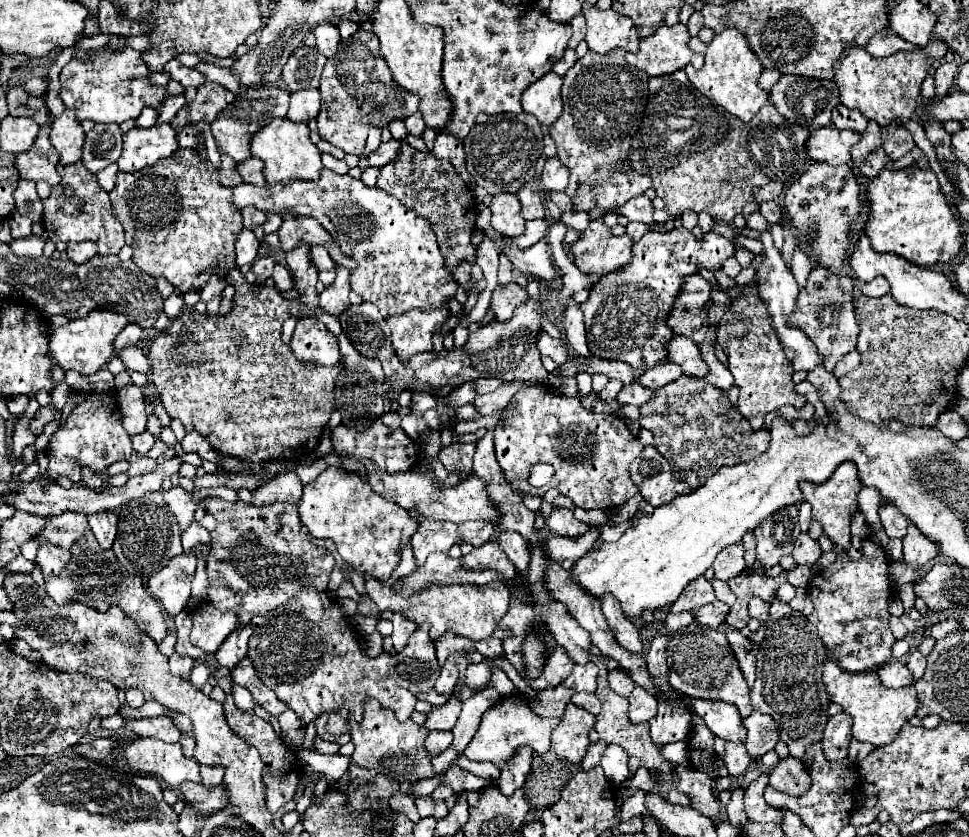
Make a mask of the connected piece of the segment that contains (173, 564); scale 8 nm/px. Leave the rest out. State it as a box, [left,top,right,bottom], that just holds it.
[147,551,195,617]

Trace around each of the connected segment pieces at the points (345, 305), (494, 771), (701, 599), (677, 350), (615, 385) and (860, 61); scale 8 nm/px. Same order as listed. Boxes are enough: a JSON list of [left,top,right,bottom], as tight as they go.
[[319,267,351,317],[459,753,499,781],[663,575,715,613],[667,337,707,377],[599,381,621,401],[835,39,947,125]]

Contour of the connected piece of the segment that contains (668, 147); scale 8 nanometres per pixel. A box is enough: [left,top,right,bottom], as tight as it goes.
[619,69,811,223]

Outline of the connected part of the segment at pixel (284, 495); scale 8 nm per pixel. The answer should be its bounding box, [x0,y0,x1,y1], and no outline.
[249,471,303,507]

